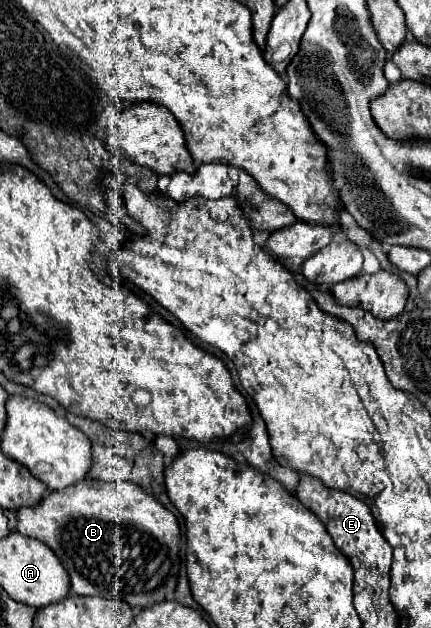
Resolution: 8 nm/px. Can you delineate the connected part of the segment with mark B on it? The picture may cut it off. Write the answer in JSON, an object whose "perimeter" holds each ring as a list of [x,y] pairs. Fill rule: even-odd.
{"perimeter":[[[84,479],[78,485],[54,491],[34,509],[22,507],[18,513],[18,533],[46,543],[62,561],[70,575],[70,587],[76,595],[98,595],[124,599],[130,607],[148,609],[174,597],[180,573],[180,525],[154,495],[148,495],[136,483],[108,483]]]}

